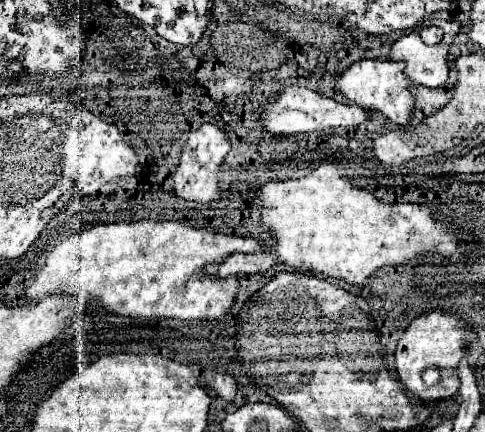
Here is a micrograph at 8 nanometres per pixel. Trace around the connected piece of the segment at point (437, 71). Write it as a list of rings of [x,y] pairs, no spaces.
[[[444,19],[432,21],[432,23],[444,29],[444,37],[438,45],[426,45],[420,39],[420,31],[416,29],[400,37],[398,41],[394,41],[390,49],[390,59],[406,63],[404,75],[408,75],[410,81],[418,85],[426,85],[426,87],[440,87],[448,79],[446,55],[460,25],[454,21],[444,21]]]

